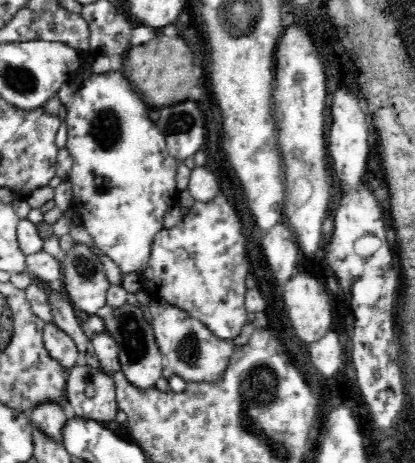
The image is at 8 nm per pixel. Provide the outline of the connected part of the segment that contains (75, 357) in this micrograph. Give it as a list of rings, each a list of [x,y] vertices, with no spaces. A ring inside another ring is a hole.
[[[53,320],[42,322],[42,336],[48,353],[64,368],[73,366],[81,360],[74,337],[64,332]]]

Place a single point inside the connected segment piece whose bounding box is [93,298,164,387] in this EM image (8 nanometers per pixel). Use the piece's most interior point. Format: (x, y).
(127, 324)

